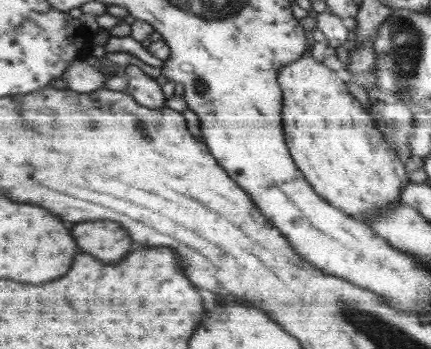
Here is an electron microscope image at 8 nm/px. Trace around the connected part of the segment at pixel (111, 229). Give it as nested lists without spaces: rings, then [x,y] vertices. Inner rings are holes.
[[[111,220],[103,222],[83,222],[71,228],[75,232],[75,242],[79,248],[91,256],[99,256],[103,262],[119,262],[123,256],[133,251],[127,230]]]

